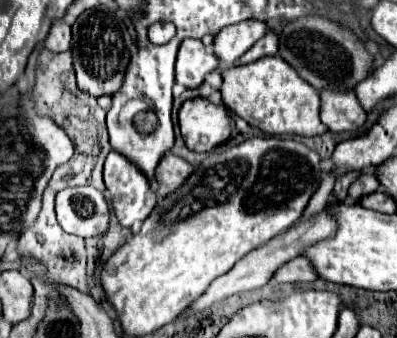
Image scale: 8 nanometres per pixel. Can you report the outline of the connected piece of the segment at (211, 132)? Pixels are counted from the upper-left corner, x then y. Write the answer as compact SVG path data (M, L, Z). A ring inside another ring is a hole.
M193 98L187 100L179 110L179 128L183 134L183 140L189 150L193 152L209 152L219 144L225 144L227 140L235 138L239 134L235 120L229 116L223 104L213 104L207 98Z

